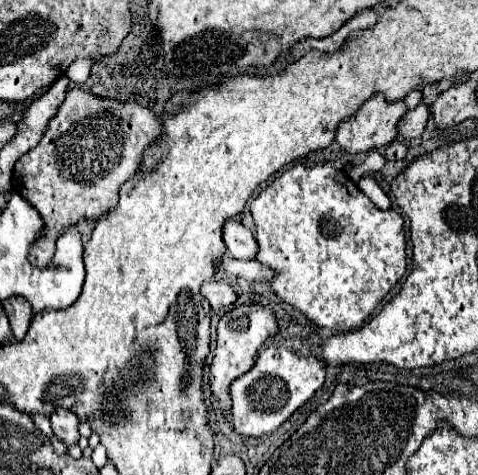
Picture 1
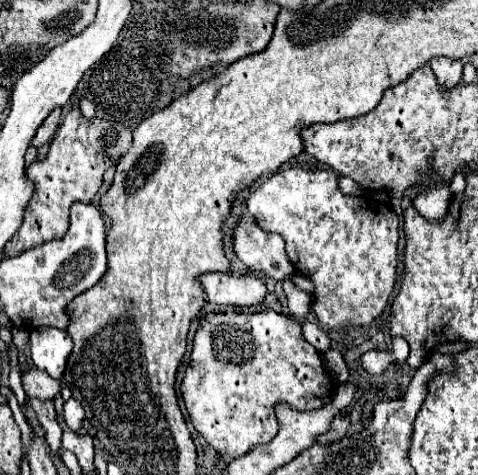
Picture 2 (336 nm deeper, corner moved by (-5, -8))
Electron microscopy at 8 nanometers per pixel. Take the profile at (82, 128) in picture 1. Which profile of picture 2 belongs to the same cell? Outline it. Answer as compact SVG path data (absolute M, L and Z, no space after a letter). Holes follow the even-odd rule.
M78 106L72 108L64 116L64 122L60 124L50 144L48 156L28 166L28 178L36 182L36 192L26 208L22 228L14 234L14 238L4 248L6 256L18 256L24 250L36 248L54 238L62 238L70 226L68 214L72 202L76 200L90 202L100 190L104 170L116 164L118 156L122 156L130 148L130 144L132 144L132 128L106 118L86 120Z

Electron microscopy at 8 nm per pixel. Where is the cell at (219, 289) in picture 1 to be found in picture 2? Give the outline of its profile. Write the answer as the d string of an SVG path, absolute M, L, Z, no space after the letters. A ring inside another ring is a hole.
M204 274L198 276L200 284L204 286L206 300L212 304L224 306L256 306L268 294L266 284L260 278L252 276L236 276L236 274Z

